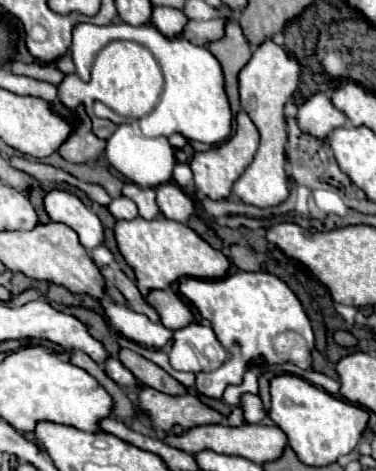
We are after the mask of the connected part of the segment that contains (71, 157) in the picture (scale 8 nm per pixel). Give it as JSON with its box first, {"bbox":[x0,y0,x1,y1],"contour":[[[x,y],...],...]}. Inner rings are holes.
{"bbox":[52,103,106,163],"contour":[[[52,103],[52,111],[72,123],[72,133],[60,145],[58,153],[70,163],[90,163],[90,161],[96,163],[96,161],[100,161],[106,141],[98,139],[90,131],[90,119],[86,117],[84,107],[68,109],[62,103]]]}

